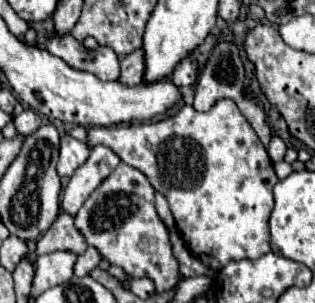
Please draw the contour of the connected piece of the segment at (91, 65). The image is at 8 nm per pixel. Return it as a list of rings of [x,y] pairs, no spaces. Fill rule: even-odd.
[[[52,31],[46,35],[46,49],[64,59],[70,67],[98,75],[102,81],[114,81],[120,73],[120,59],[110,47],[86,49],[70,33]]]

